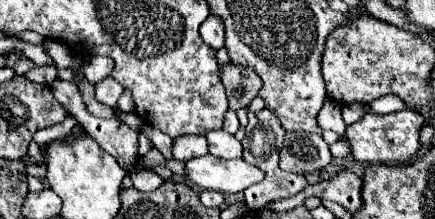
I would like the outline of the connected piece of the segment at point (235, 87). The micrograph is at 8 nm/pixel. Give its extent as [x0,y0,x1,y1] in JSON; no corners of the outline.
[221,63,261,111]

